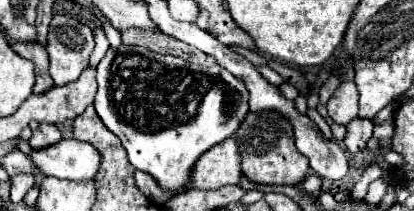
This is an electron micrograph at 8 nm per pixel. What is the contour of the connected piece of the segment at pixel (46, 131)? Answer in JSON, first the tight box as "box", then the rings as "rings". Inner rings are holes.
{"box":[29,124,61,148],"rings":[[[39,124],[39,128],[33,132],[29,144],[31,148],[47,148],[47,146],[53,146],[61,140],[61,132],[55,124]]]}

